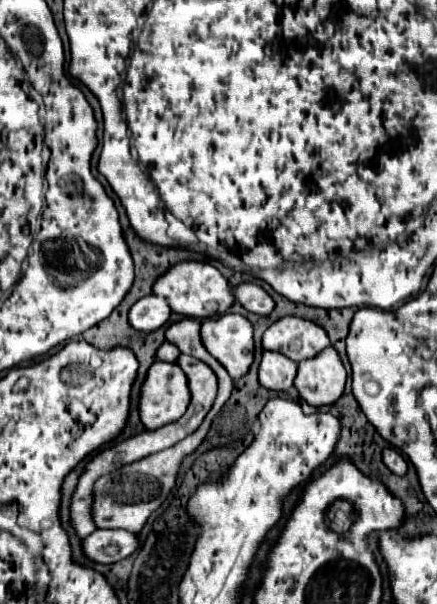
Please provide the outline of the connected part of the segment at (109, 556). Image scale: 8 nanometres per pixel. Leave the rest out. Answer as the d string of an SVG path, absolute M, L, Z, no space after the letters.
M97 529L83 539L83 551L97 563L117 563L139 549L139 535L125 529Z

